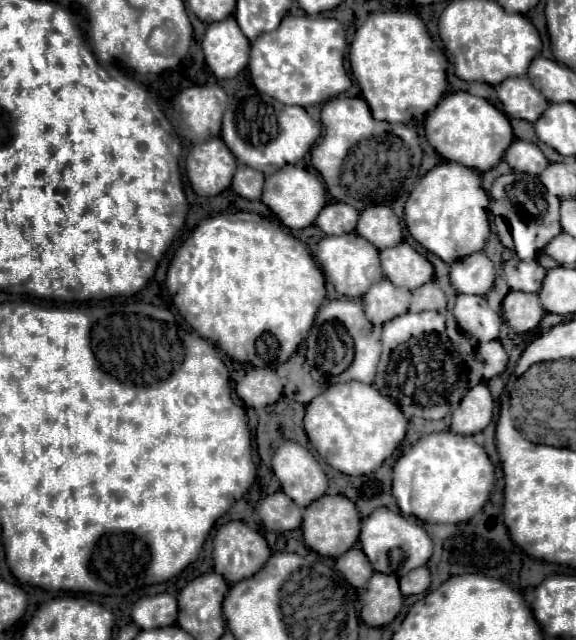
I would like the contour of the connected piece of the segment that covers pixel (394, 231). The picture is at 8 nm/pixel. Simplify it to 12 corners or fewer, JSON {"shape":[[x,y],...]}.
{"shape":[[387,205],[367,207],[355,231],[377,249],[403,239]]}

